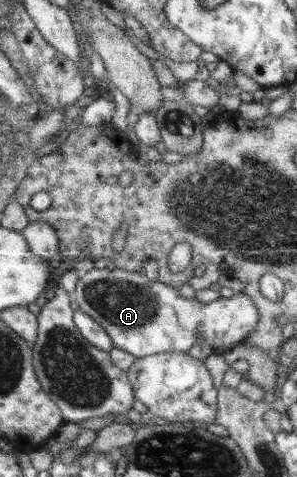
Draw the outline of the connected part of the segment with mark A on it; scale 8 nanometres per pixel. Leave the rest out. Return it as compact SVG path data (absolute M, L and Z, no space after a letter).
M116 266L112 270L92 268L80 274L74 291L74 299L81 311L98 321L108 332L115 343L115 348L122 349L136 358L144 358L167 352L188 353L194 348L196 339L202 336L213 352L223 354L230 350L232 343L244 341L259 322L259 313L255 302L241 292L234 293L229 298L220 296L216 301L202 303L197 297L187 299L178 293L178 288L163 281L151 281L139 271L125 270Z

